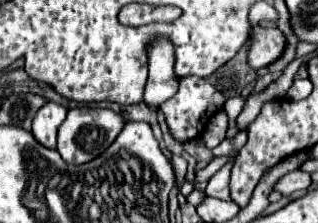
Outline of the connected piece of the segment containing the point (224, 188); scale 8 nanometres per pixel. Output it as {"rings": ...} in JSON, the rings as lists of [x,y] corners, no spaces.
{"rings":[[[237,153],[230,156],[230,159],[209,182],[207,182],[207,188],[205,188],[205,192],[209,194],[209,196],[215,196],[215,198],[221,198],[221,200],[231,200],[231,196],[229,196],[229,181],[231,168],[235,162],[237,157]]]}

